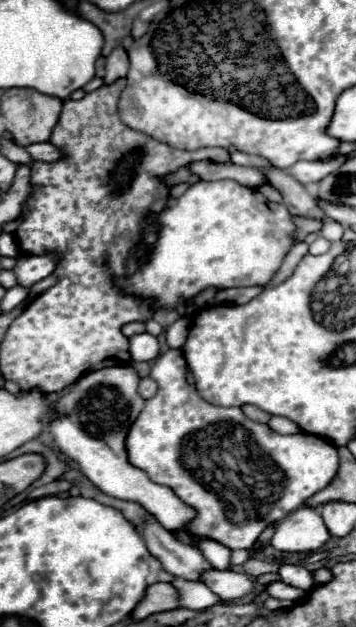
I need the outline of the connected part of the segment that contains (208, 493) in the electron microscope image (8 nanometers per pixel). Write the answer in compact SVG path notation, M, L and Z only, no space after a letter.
M169 349L163 353L155 361L151 377L159 385L159 391L153 399L145 401L143 411L127 433L127 457L129 463L145 471L153 483L169 487L195 511L195 517L185 525L193 537L217 541L233 551L251 549L267 525L281 521L335 479L339 457L333 443L309 433L279 435L271 431L269 425L247 419L239 407L215 407L203 401L187 377L181 349Z

